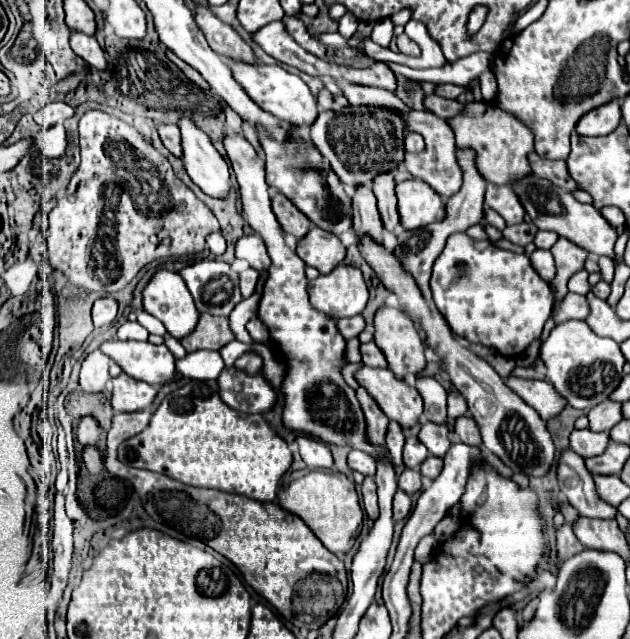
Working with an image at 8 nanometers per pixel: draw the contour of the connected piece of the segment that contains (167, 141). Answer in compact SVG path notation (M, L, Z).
M156 124L158 128L158 136L162 140L162 144L170 150L170 154L181 158L182 157L182 147L181 147L181 137L180 130L176 124Z

